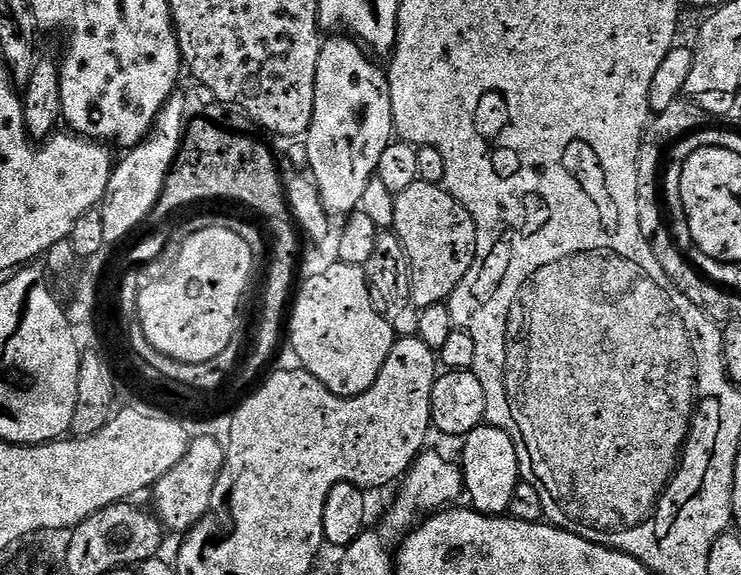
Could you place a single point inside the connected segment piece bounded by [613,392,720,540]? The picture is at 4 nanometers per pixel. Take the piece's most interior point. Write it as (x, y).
(690, 467)

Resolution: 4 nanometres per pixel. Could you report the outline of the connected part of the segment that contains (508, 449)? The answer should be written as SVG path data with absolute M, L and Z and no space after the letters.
M481 426L469 432L463 437L464 444L464 464L462 471L464 473L464 492L469 496L471 507L475 511L484 513L485 516L503 517L504 512L512 504L512 499L516 496L516 483L522 480L522 456L517 451L517 443L512 440L510 434L491 426Z

